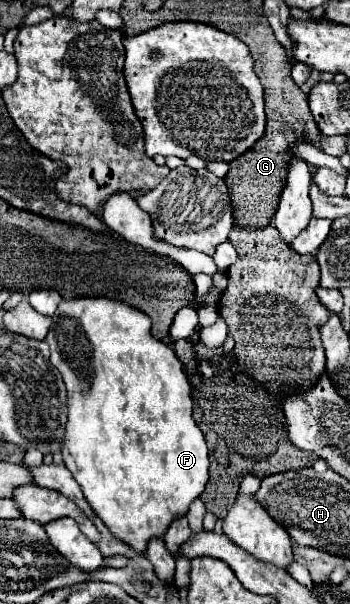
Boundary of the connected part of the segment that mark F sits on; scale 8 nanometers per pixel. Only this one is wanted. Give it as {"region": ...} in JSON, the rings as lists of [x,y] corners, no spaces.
{"region":[[[79,297],[79,299],[69,299],[61,301],[55,315],[53,315],[53,325],[51,331],[45,339],[51,347],[51,363],[59,369],[67,395],[69,395],[69,419],[67,419],[67,437],[63,445],[63,459],[65,467],[73,473],[75,481],[81,485],[85,499],[93,507],[93,511],[103,519],[103,523],[111,529],[111,533],[125,543],[129,543],[133,549],[139,553],[145,553],[147,541],[151,537],[161,537],[167,531],[167,525],[177,517],[185,515],[191,501],[201,495],[205,489],[205,483],[209,479],[209,457],[207,457],[207,445],[201,429],[197,427],[193,419],[193,401],[191,401],[191,385],[187,381],[187,375],[183,373],[183,365],[173,353],[173,349],[161,341],[157,341],[151,335],[151,319],[143,315],[141,311],[135,311],[135,307],[127,307],[125,303],[119,303],[115,299],[91,299],[91,297]]]}

